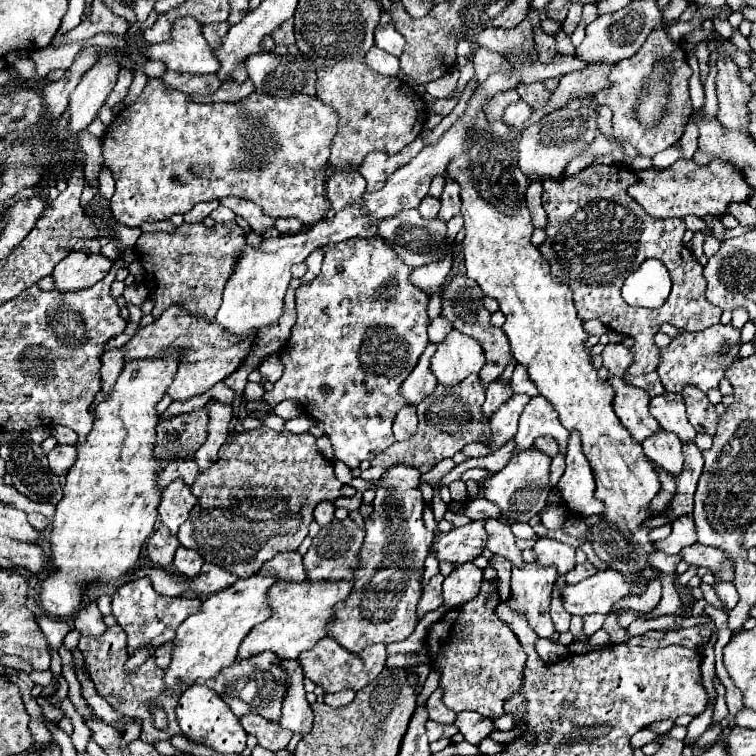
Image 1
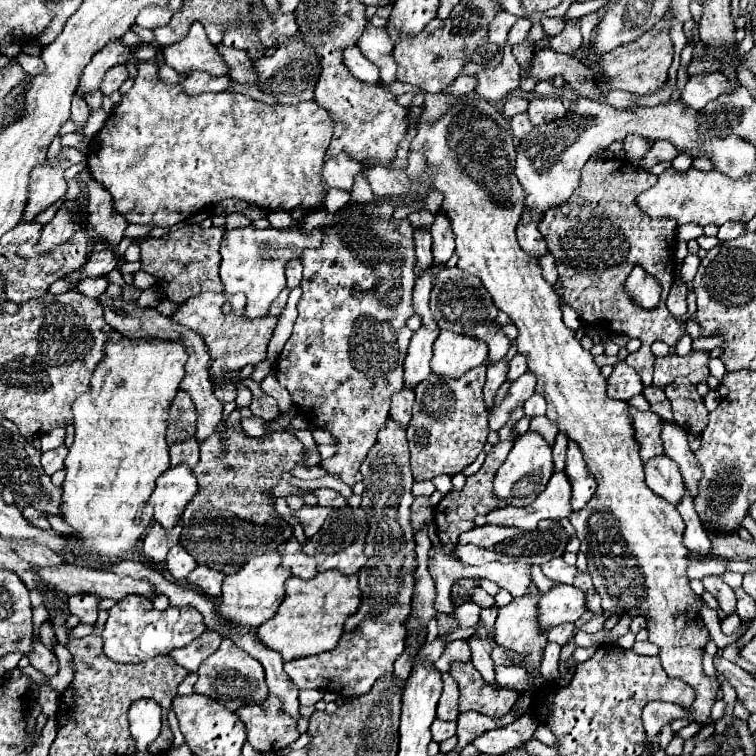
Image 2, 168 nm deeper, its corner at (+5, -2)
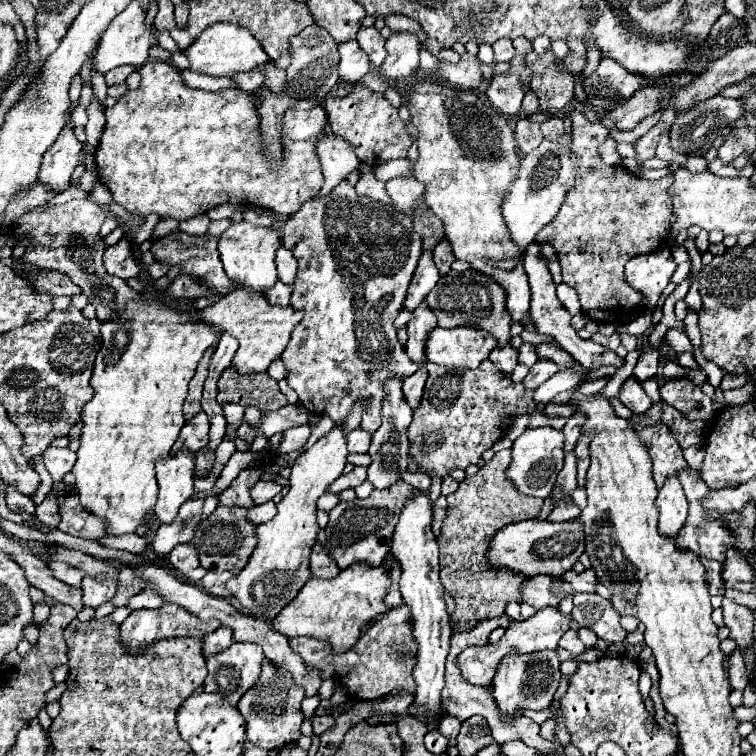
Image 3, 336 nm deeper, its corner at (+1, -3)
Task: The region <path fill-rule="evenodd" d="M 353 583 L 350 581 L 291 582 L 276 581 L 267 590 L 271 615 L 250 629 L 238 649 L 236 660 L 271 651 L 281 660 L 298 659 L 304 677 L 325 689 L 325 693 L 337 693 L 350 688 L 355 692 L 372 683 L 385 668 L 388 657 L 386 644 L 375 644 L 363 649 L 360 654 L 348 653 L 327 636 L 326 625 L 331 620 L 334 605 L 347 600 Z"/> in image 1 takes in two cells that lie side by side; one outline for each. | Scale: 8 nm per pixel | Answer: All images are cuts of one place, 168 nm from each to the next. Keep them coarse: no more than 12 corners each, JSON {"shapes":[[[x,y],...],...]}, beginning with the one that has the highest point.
{"shapes":[[[276,581],[236,660],[295,660],[327,636],[350,581]],[[322,637],[299,654],[304,677],[355,692],[385,668],[386,644],[348,653]]]}

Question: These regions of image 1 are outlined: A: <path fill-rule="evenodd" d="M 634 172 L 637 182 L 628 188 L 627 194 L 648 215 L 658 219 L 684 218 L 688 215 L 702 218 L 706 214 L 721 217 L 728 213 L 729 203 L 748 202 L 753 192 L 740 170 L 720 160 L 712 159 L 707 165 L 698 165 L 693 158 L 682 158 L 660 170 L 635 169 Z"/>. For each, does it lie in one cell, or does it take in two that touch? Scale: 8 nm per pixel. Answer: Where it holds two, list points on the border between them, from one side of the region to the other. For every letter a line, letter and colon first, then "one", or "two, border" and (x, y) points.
A: one

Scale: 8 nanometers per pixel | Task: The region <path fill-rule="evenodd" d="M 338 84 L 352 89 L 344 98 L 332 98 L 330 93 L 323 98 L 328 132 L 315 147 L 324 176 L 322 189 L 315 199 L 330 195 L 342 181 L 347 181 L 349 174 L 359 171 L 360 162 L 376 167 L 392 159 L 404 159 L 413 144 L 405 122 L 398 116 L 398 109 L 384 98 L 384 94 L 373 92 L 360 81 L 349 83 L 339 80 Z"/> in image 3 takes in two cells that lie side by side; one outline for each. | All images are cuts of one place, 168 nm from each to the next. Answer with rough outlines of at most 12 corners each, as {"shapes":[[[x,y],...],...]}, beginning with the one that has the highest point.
{"shapes":[[[360,81],[323,98],[328,132],[376,167],[413,140],[398,109]],[[327,132],[316,143],[330,195],[360,160],[349,142]]]}

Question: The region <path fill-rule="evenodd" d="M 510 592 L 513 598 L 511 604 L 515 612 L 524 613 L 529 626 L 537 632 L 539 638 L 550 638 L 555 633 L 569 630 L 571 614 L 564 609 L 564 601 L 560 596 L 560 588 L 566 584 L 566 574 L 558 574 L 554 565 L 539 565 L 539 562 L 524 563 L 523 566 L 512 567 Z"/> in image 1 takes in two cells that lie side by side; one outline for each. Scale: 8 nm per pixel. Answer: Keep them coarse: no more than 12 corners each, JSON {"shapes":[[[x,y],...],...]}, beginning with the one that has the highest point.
{"shapes":[[[512,567],[512,609],[539,638],[556,631],[550,604],[557,568]],[[558,574],[551,595],[550,617],[560,634],[569,630],[572,618],[564,609],[560,588],[568,584]]]}

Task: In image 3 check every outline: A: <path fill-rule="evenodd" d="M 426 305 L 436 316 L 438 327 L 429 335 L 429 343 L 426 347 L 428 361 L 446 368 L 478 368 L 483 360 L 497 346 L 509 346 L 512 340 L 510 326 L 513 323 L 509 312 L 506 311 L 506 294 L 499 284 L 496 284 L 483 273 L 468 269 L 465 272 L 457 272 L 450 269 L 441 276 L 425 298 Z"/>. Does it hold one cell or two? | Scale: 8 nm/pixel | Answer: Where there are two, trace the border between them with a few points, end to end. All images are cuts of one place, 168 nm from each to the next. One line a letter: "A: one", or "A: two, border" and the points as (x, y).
A: two, border (438, 327), (476, 327), (487, 331), (499, 345)

